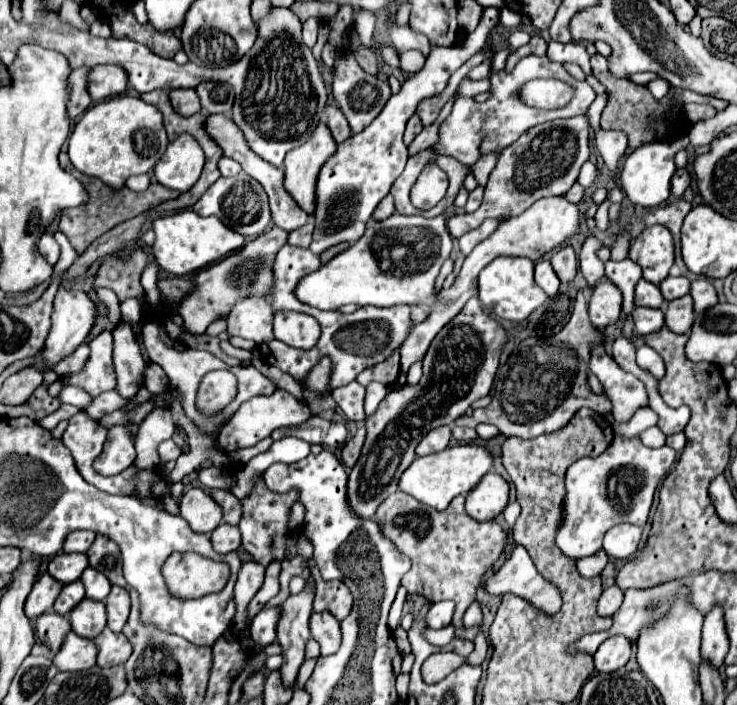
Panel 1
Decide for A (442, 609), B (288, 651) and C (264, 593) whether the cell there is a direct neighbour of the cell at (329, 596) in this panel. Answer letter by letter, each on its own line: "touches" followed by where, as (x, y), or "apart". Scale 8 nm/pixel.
A: apart
B: touches (312, 601)
C: apart

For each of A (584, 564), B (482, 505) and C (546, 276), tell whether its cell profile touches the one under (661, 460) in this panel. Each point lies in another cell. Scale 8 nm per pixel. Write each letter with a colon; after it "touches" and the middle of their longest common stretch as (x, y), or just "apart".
A: touches (589, 555)
B: apart
C: apart

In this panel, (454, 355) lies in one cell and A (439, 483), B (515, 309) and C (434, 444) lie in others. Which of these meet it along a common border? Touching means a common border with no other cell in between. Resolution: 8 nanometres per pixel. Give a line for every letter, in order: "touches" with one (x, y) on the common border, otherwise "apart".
A: touches (404, 471)
B: touches (488, 311)
C: touches (427, 432)

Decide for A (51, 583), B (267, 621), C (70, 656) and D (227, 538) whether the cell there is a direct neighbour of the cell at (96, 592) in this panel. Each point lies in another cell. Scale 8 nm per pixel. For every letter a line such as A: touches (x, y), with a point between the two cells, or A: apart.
A: apart
B: apart
C: apart
D: apart

